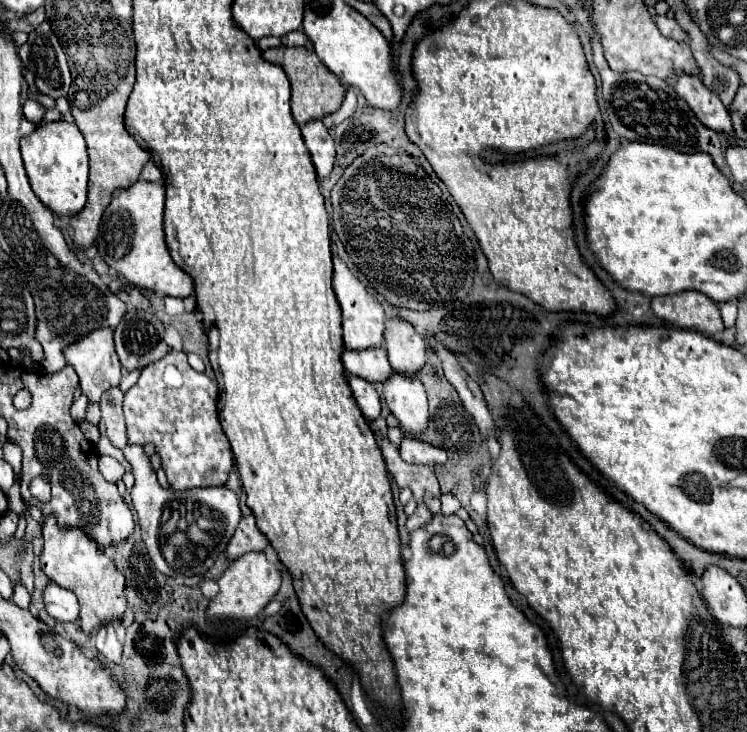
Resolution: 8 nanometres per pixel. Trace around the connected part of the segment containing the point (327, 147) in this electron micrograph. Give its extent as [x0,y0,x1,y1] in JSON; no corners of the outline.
[301,120,335,178]

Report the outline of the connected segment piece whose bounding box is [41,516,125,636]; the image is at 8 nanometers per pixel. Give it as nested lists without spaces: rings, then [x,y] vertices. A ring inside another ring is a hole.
[[[53,516],[45,518],[41,528],[43,528],[43,538],[45,538],[45,546],[41,552],[41,568],[55,584],[75,592],[81,606],[79,624],[83,632],[91,636],[103,624],[121,622],[125,614],[125,596],[123,596],[125,578],[123,574],[119,574],[115,564],[105,556],[105,552],[101,552],[87,538],[83,530],[59,528]]]

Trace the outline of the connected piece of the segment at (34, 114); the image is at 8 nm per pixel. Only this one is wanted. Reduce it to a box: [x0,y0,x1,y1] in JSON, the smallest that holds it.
[23,99,46,124]

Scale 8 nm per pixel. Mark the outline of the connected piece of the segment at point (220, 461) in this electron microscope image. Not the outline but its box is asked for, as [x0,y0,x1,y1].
[123,350,233,490]

